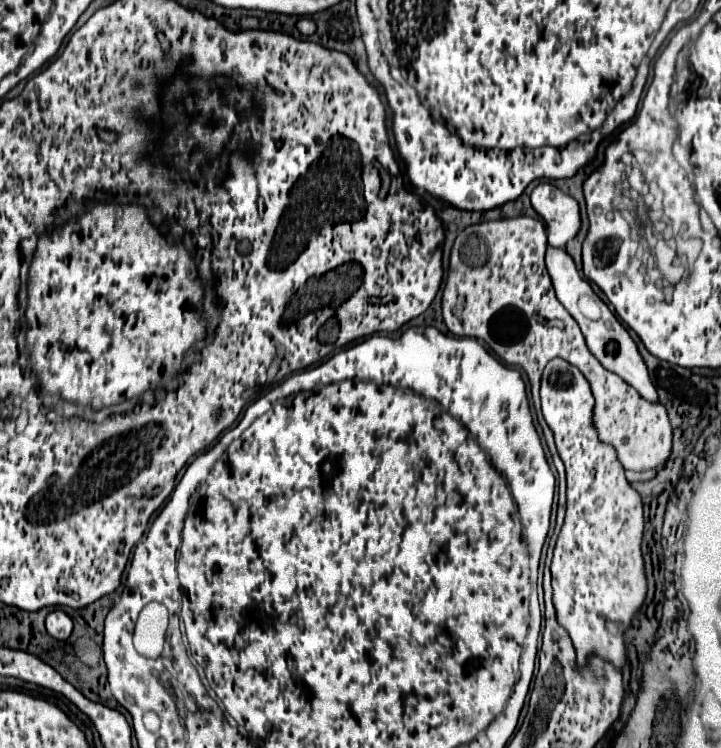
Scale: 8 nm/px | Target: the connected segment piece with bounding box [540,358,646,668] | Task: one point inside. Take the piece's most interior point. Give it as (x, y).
(598, 578)

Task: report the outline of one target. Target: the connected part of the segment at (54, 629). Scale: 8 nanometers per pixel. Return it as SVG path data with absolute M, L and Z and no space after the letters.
M54 610L46 616L46 630L50 636L54 636L56 640L66 640L72 632L72 620L66 612L62 610Z

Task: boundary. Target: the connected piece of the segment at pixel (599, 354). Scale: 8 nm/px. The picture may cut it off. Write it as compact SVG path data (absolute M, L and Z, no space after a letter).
M548 246L546 252L546 266L548 266L548 274L552 278L554 290L556 290L556 298L560 300L560 304L570 312L570 316L578 322L586 344L590 348L590 352L600 360L600 364L604 364L610 372L618 374L622 380L626 380L630 386L634 386L638 390L638 394L650 402L658 402L658 394L650 382L646 364L634 344L634 340L630 338L630 334L626 332L626 328L616 320L616 316L608 310L608 306L594 294L592 286L578 274L574 260L570 258L570 254L566 250L560 248L552 248Z

